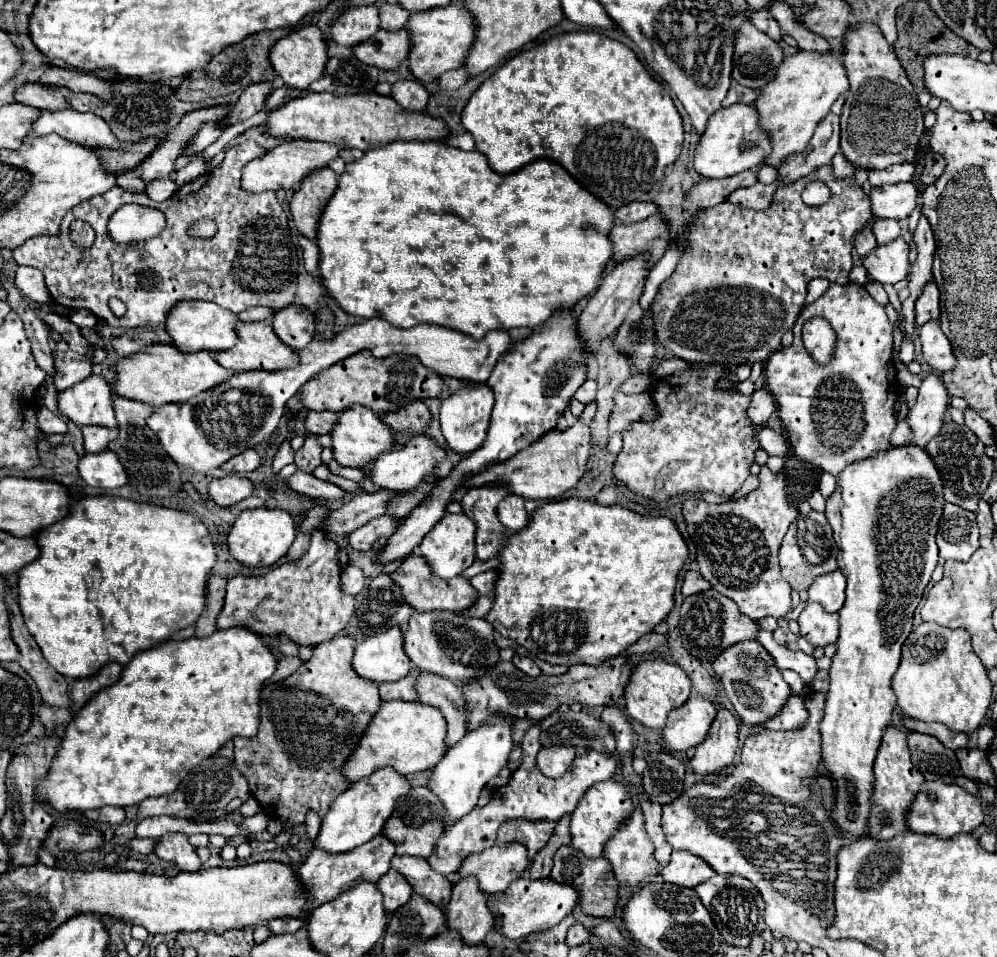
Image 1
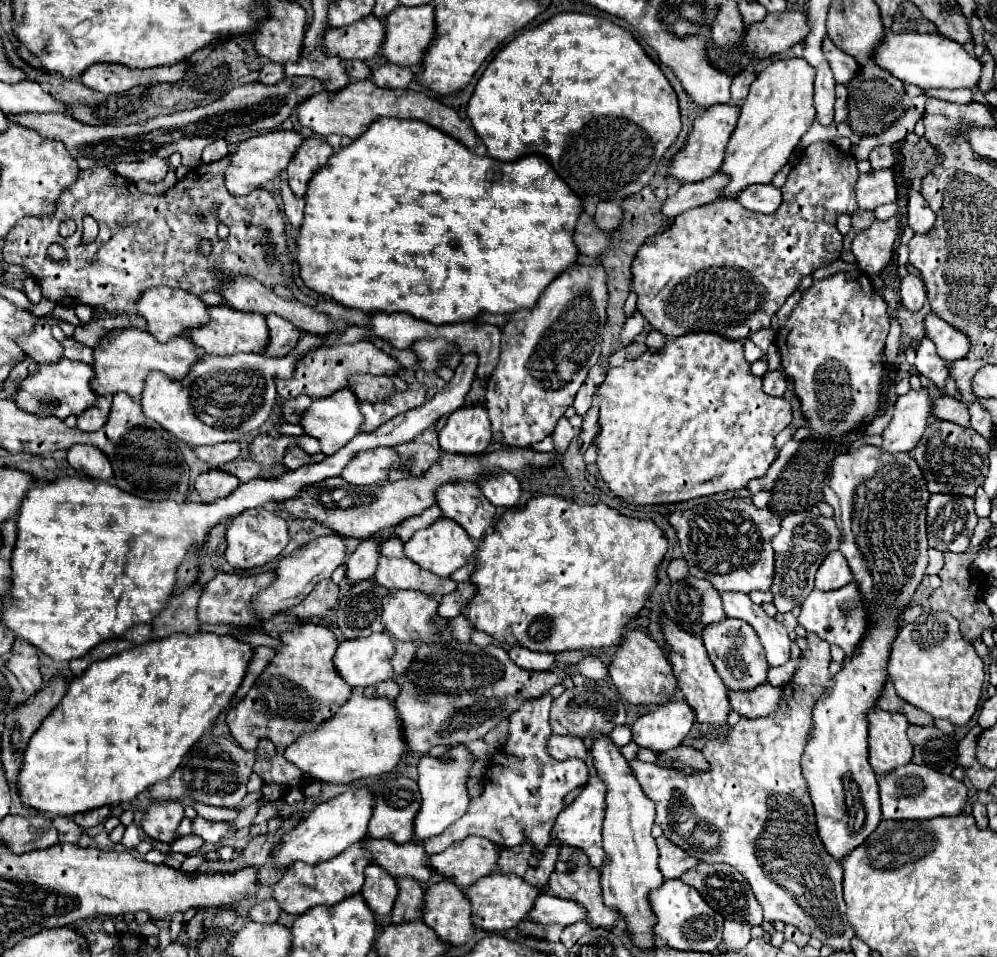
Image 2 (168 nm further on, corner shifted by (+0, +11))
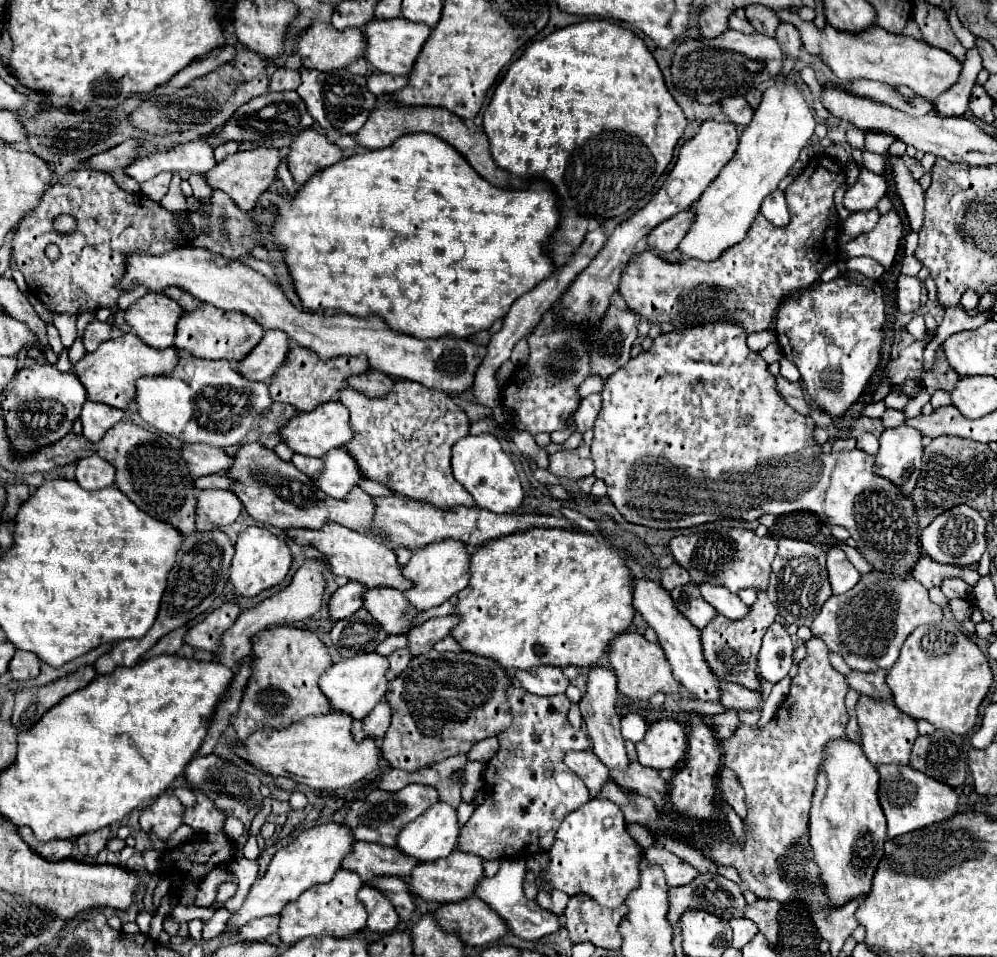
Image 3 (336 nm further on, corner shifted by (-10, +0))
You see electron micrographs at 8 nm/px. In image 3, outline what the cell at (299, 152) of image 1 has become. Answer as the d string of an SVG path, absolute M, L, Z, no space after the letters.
M258 147L258 149L250 149L250 151L238 151L234 155L228 155L222 163L218 163L206 175L206 179L212 189L220 189L220 191L228 193L242 211L250 211L250 209L254 209L258 197L274 183L278 167L282 163L286 163L286 159L282 157L280 149L276 149L276 147Z

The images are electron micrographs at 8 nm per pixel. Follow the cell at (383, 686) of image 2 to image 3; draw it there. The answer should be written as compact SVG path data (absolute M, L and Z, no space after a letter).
M384 699L380 701L374 711L370 711L370 715L366 715L366 719L358 719L354 723L354 733L356 739L370 735L370 737L378 737L382 739L390 727L390 719L392 719L392 707L390 703Z

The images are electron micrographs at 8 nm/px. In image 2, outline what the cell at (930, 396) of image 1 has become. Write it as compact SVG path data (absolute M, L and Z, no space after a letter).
M924 388L898 396L894 404L894 414L882 432L880 448L890 454L910 452L920 442L920 436L926 428L930 404L930 396Z

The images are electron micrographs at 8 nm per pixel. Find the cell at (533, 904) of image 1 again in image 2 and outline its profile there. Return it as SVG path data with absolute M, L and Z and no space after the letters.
M492 872L490 876L484 876L484 880L478 880L476 884L464 890L464 896L470 900L472 906L472 924L486 932L502 932L526 920L536 900L536 894L540 894L540 890L530 886L522 878L512 874L500 874L500 872Z

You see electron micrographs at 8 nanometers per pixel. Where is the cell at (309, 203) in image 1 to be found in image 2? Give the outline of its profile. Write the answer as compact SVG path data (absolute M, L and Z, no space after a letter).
M308 136L302 140L300 148L292 156L286 174L288 174L288 184L296 196L302 196L306 192L306 184L312 178L312 174L322 168L328 158L332 156L332 148L326 140L320 136Z

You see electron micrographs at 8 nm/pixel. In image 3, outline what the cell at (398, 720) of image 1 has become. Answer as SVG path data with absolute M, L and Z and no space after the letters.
M332 711L328 715L308 717L302 723L280 731L274 727L262 727L250 735L236 749L236 753L273 777L296 779L300 785L308 785L320 791L350 789L378 771L382 763L382 751L378 745L380 741L372 737L356 741L352 737L352 721L354 719L350 719L350 715Z

